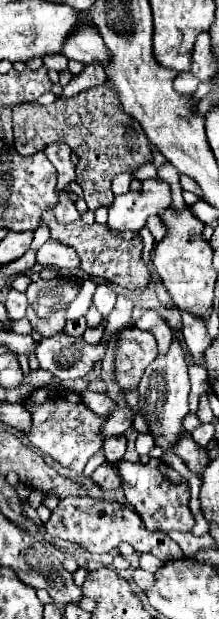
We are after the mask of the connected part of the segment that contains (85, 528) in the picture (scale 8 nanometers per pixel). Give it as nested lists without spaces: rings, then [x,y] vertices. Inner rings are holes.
[[[65,497],[53,509],[51,519],[43,527],[45,527],[45,533],[49,533],[51,537],[77,543],[89,553],[111,553],[113,549],[117,551],[119,543],[125,541],[125,543],[131,543],[135,551],[139,553],[149,551],[157,555],[161,561],[183,559],[183,551],[173,539],[169,539],[163,531],[149,531],[133,507],[119,505],[117,501],[105,501],[105,499],[93,499],[93,497]]]

